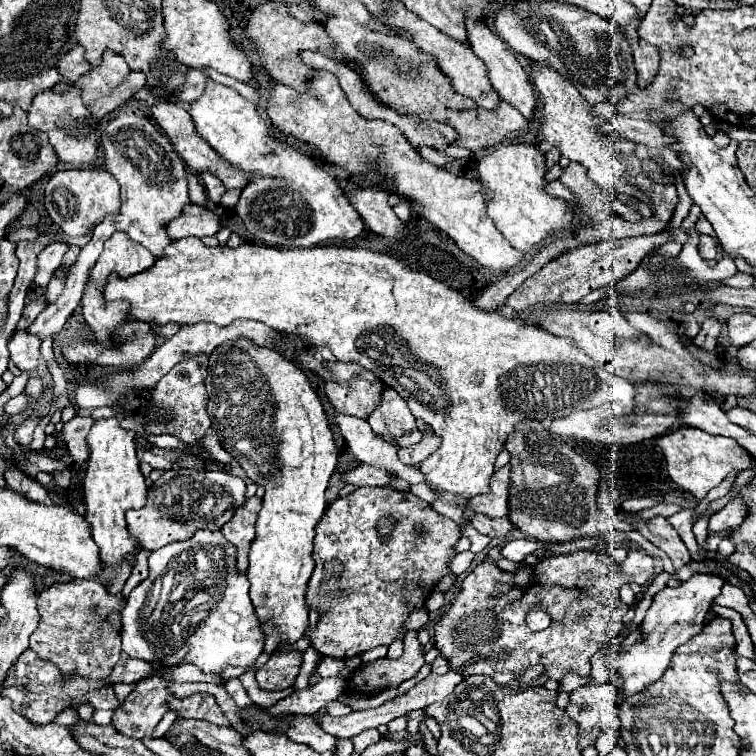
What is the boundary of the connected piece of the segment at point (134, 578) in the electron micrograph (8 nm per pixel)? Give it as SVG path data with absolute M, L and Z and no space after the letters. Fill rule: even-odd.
M140 549L136 555L136 564L132 568L131 575L126 581L122 593L125 599L128 599L131 591L145 580L149 575L148 556L150 551Z

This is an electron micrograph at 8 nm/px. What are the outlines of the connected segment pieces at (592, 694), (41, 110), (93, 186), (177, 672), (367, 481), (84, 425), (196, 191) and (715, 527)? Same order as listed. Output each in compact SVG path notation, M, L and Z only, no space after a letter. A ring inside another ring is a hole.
M611 683L583 685L571 693L571 701L565 711L579 725L579 729L607 729L617 713L615 689Z
M69 85L63 93L55 91L41 91L33 97L31 107L25 111L27 121L31 127L47 133L49 143L53 145L55 153L59 155L61 161L67 161L71 165L91 165L97 159L97 143L99 137L95 135L95 127L91 125L89 111L85 109L77 85Z
M67 169L55 171L45 183L45 209L53 223L61 227L69 237L89 233L89 227L107 213L119 209L119 183L105 169Z
M181 665L173 669L173 679L183 681L207 681L207 683L219 683L219 675L205 675L199 669L193 669L193 665Z
M359 465L357 469L353 469L345 475L345 481L353 483L355 487L363 487L363 485L385 487L385 485L389 485L391 477L385 469L377 469L377 467L371 467L371 465Z
M75 415L67 423L63 423L63 429L59 431L59 441L65 445L65 449L73 461L87 461L85 437L87 437L91 425L93 425L91 417L79 417L79 415Z
M187 173L187 181L189 181L189 199L191 199L191 203L207 207L207 193L205 193L203 185L199 183L199 179L195 175Z
M735 495L721 511L717 511L709 519L709 531L721 531L727 527L737 527L747 517L745 513L747 513L747 503L745 503L743 495Z

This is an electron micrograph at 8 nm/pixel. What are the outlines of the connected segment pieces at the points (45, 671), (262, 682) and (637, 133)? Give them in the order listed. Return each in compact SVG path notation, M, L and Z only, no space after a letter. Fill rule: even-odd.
M27 649L19 655L19 659L13 663L13 669L7 673L7 681L3 685L3 695L9 697L17 711L23 711L29 721L37 723L51 723L61 711L67 707L79 707L79 705L91 705L87 699L89 693L89 681L85 677L75 675L63 675L57 665L51 661L43 661L33 649ZM27 689L27 693L23 691Z
M273 653L271 659L257 669L257 683L265 691L281 691L295 683L295 677L299 673L301 665L301 653Z
M617 115L617 119L609 119L605 125L599 127L605 133L617 133L623 139L643 143L649 147L661 147L669 143L669 137L661 133L661 129L655 123L641 121L641 119L631 119L627 115Z

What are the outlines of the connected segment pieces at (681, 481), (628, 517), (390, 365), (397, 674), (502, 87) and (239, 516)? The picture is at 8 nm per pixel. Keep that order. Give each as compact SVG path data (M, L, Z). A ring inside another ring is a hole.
M679 427L667 435L661 435L657 437L657 447L665 455L669 477L683 489L691 491L697 499L703 499L707 491L721 483L729 473L739 475L741 471L753 467L753 459L737 445L737 441L721 435L709 435L697 427Z
M621 511L619 519L625 523L631 523L635 527L637 533L641 533L645 539L649 539L655 547L659 547L661 551L665 551L669 555L669 559L673 561L675 569L681 569L683 565L687 565L691 559L685 543L681 541L681 537L677 535L677 531L669 525L669 521L661 515L653 517L653 519L635 519L637 513L627 513Z
M185 237L169 243L165 255L137 275L123 279L111 273L103 287L103 297L105 301L127 301L129 317L151 325L165 325L169 321L193 325L209 321L223 327L235 319L261 321L281 333L301 335L313 345L329 347L339 361L359 363L373 371L385 385L407 399L417 419L423 419L441 437L437 451L419 465L431 485L411 487L411 493L427 503L437 499L433 497L433 489L445 489L461 497L489 493L495 459L505 449L505 441L513 435L515 425L527 417L549 423L573 411L593 409L611 401L619 401L627 409L635 405L635 381L617 375L609 377L573 339L557 337L521 319L507 319L497 311L477 309L473 301L443 281L411 269L397 257L371 249L331 245L279 249L249 243L231 249L227 245L207 247L197 237Z
M407 631L403 637L403 655L399 659L377 659L351 673L351 677L347 679L345 695L369 697L381 693L383 689L403 683L423 667L423 653L425 651L417 639L417 631Z
M465 15L465 27L467 27L471 49L485 63L493 89L499 93L501 99L509 101L515 109L519 109L521 115L531 119L533 117L533 109L535 109L535 93L533 93L533 87L529 83L527 71L519 65L519 61L515 59L513 51L491 29L487 29L487 25L483 21L477 21L473 15Z
M249 497L241 507L235 509L233 519L221 527L221 533L227 541L231 541L237 547L237 569L247 569L249 559L249 547L255 539L255 519L261 511L261 499Z

